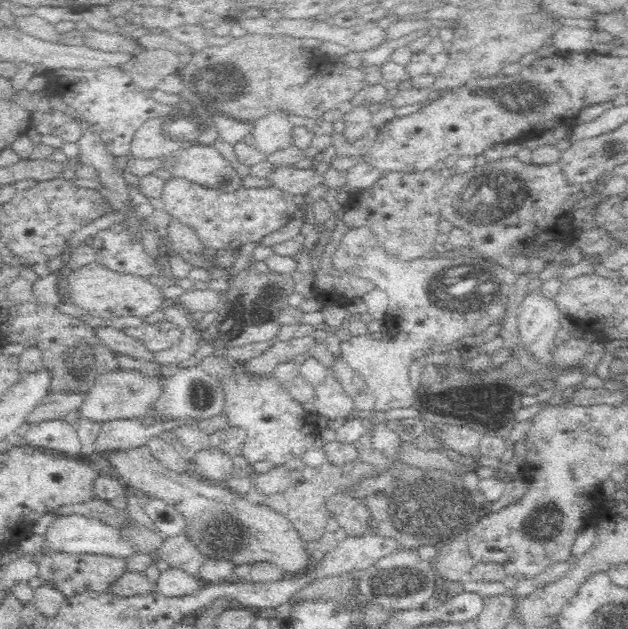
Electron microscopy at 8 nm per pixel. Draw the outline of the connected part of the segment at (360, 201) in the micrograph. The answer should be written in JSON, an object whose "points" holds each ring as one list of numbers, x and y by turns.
{"points":[[444,161,434,163,430,169,422,173,402,173,402,171,382,173,382,177,379,177,374,185,360,190,360,195,350,197,348,209,339,213,332,222,342,221,342,225,331,225,334,231,330,239,336,243,340,235,362,225,378,235,378,241,384,245,386,251,390,249,398,251,400,261,412,261,424,257,424,253,430,251,432,245,436,243,434,227,438,227,438,219,441,217,436,191,446,183,450,175,452,171,450,167,446,167]]}

